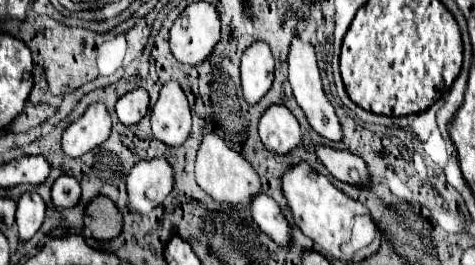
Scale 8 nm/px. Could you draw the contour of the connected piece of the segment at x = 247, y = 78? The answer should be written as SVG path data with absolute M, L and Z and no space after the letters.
M264 41L252 43L240 59L242 97L248 105L256 105L272 87L274 57Z

